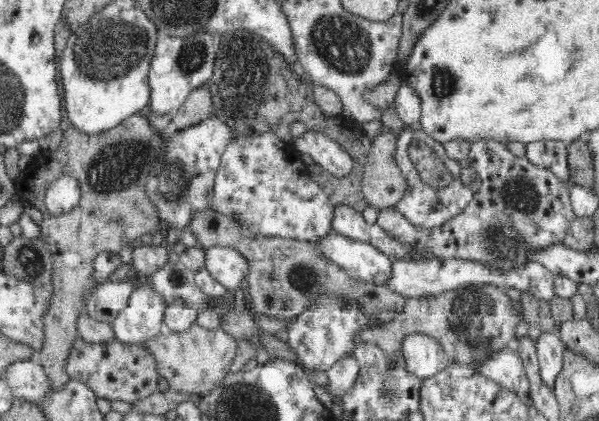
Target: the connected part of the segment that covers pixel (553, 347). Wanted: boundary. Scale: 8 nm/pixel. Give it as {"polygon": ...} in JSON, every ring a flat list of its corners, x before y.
{"polygon":[[548,332,538,336,535,347,540,363,540,375,554,390,554,379,563,368,564,344,557,332]]}

